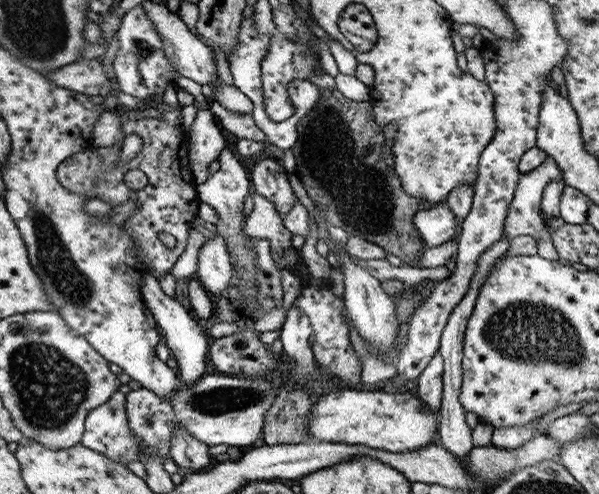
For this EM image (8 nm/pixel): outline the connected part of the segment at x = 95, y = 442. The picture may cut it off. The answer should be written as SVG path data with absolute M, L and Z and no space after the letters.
M115 391L101 405L91 409L85 417L83 432L80 439L80 445L91 449L91 451L97 451L101 453L103 457L115 463L123 464L130 461L139 460L139 446L137 446L135 436L129 432L127 428L127 416L125 416L125 395L119 391Z

